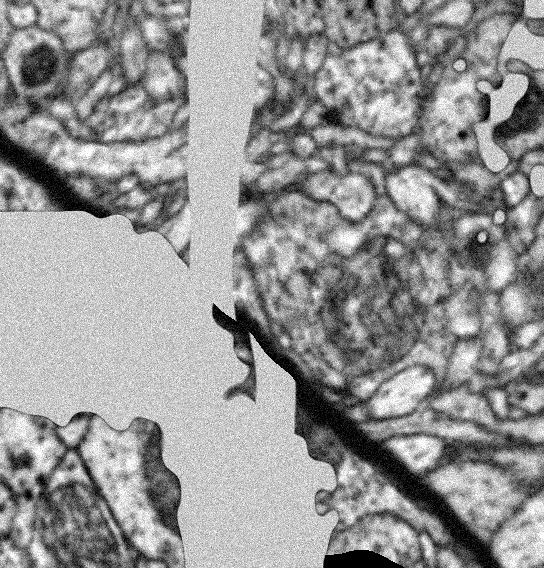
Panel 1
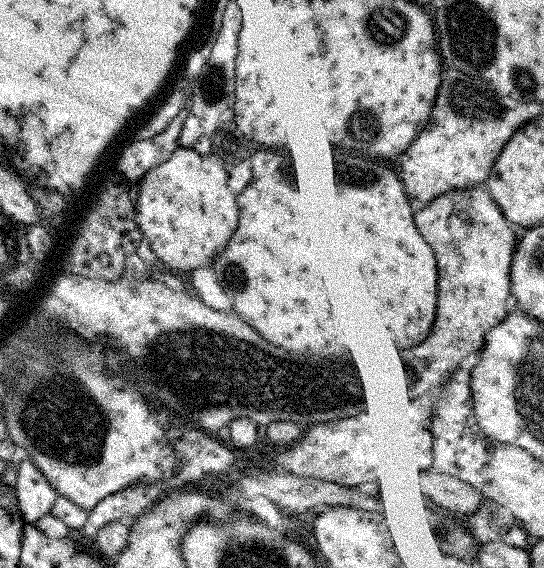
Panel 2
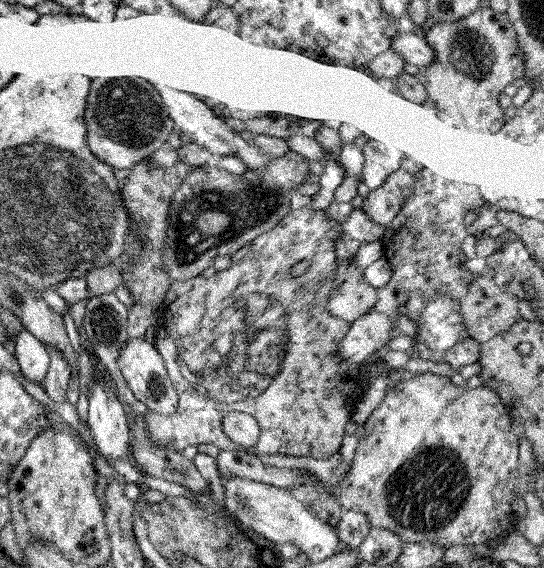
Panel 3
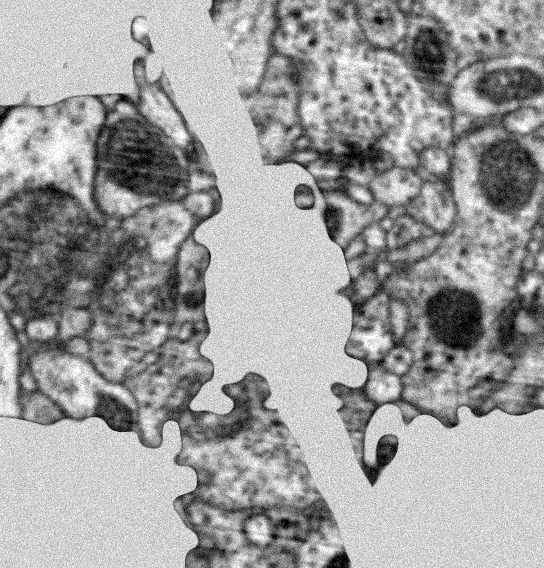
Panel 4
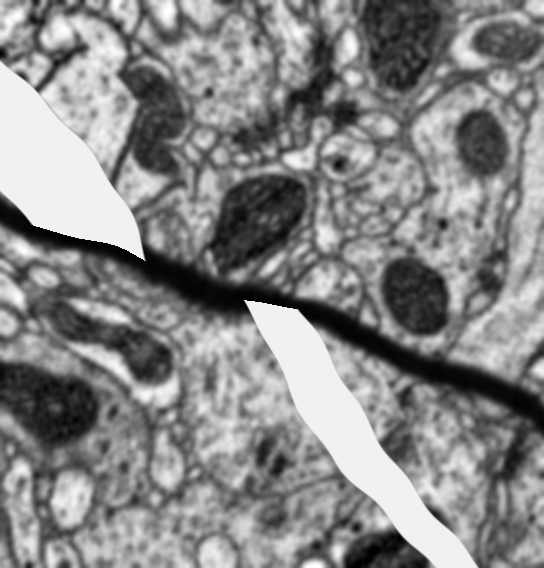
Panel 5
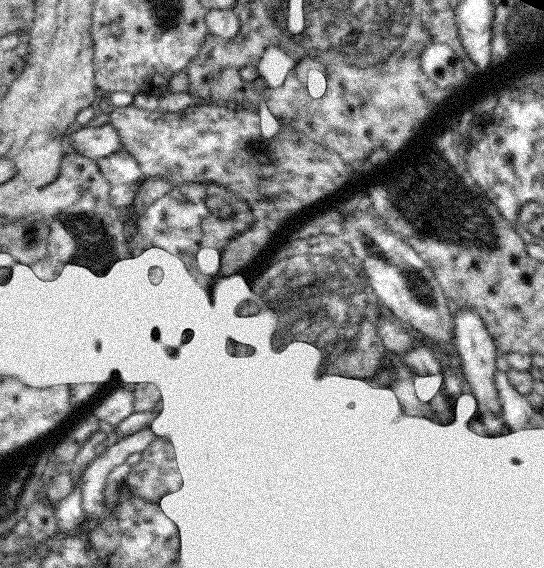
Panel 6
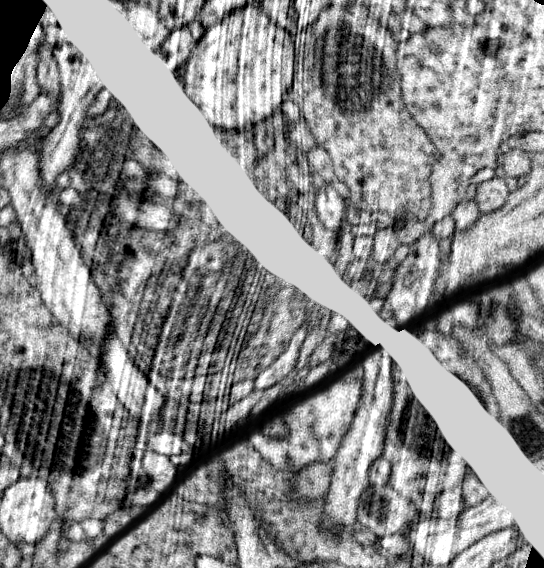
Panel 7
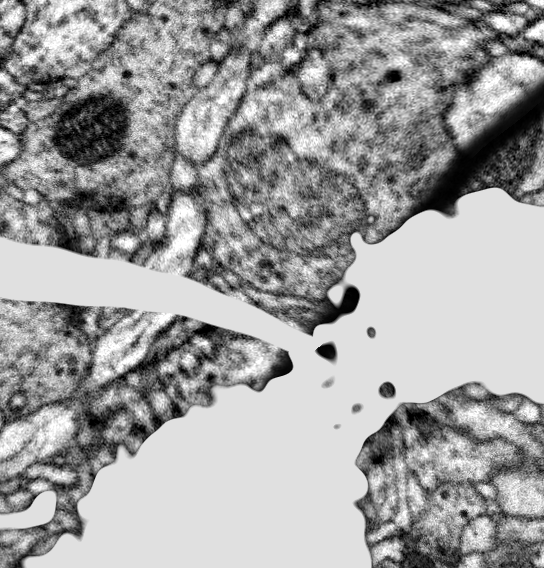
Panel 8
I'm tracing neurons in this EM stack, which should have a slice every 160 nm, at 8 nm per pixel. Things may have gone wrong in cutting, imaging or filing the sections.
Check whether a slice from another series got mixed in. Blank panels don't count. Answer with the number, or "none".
2

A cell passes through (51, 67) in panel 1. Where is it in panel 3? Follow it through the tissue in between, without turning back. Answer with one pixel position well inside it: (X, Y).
(446, 6)

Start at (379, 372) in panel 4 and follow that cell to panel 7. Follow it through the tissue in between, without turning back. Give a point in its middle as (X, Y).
(380, 509)

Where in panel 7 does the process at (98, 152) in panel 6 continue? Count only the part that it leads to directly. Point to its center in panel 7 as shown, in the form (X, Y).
(439, 541)

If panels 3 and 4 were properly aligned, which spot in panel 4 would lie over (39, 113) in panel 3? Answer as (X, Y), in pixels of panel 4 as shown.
(52, 145)

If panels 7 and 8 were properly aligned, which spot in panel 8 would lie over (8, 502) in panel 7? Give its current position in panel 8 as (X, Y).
(2, 122)

